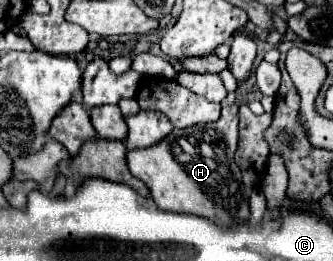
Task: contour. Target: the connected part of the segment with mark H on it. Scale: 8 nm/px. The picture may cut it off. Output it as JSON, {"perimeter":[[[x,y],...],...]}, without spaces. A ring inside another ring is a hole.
{"perimeter":[[[237,104],[223,106],[221,118],[207,124],[173,130],[149,148],[127,150],[127,168],[141,178],[161,210],[207,216],[219,224],[249,220],[249,194],[241,182],[233,154],[239,140]]]}

